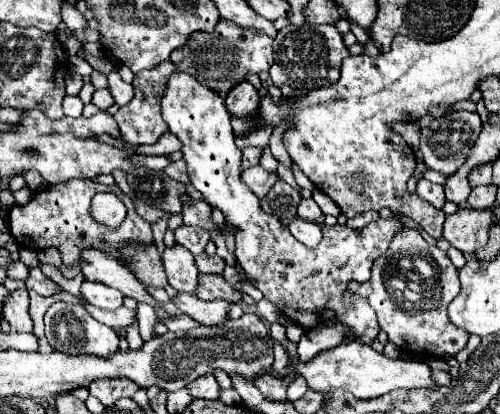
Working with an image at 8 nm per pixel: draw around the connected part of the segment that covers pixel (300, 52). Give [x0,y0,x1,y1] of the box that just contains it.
[269,24,349,90]

